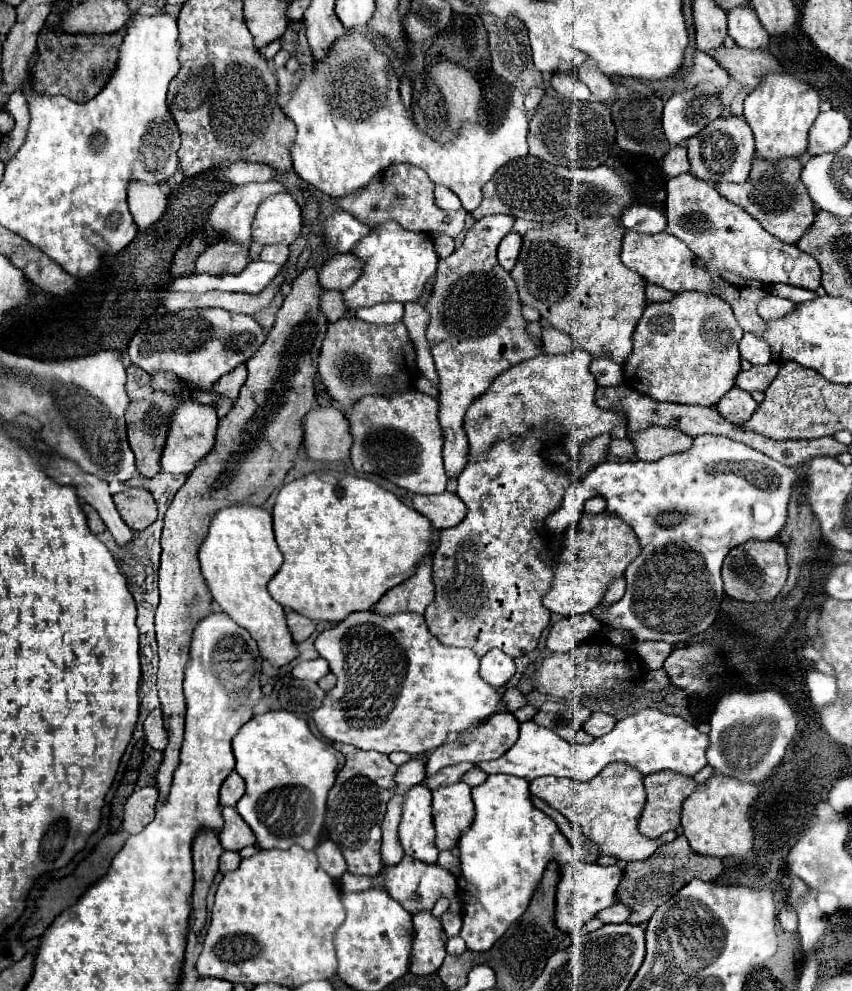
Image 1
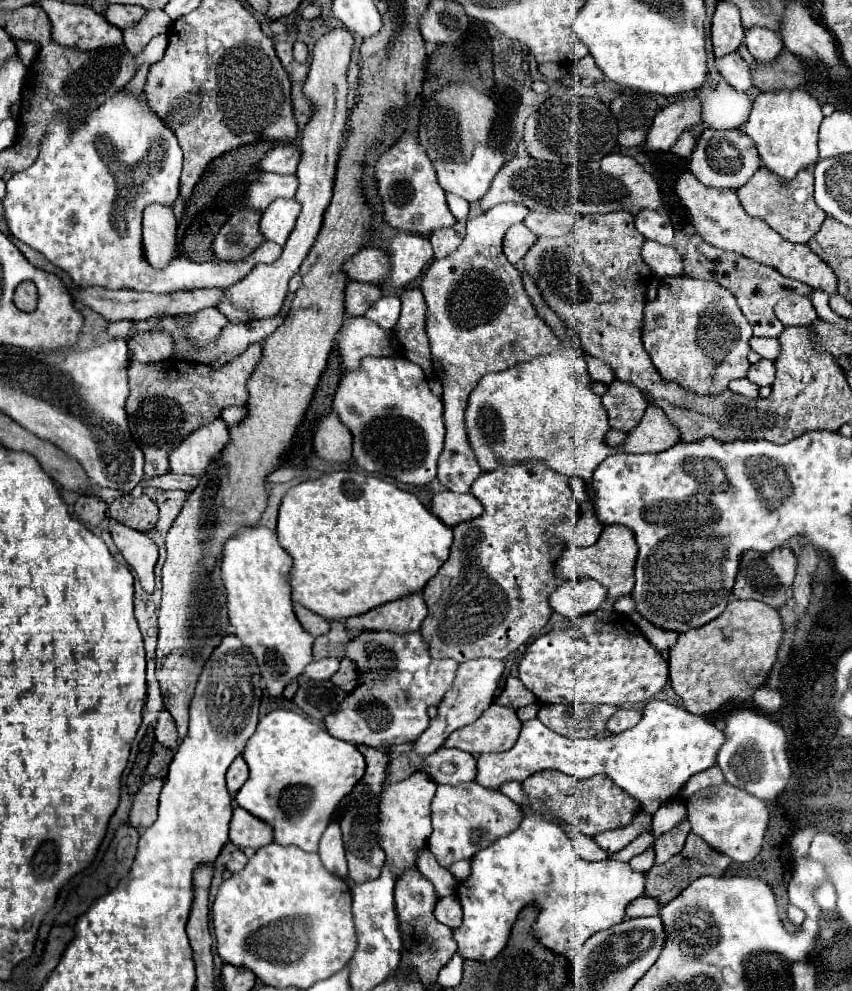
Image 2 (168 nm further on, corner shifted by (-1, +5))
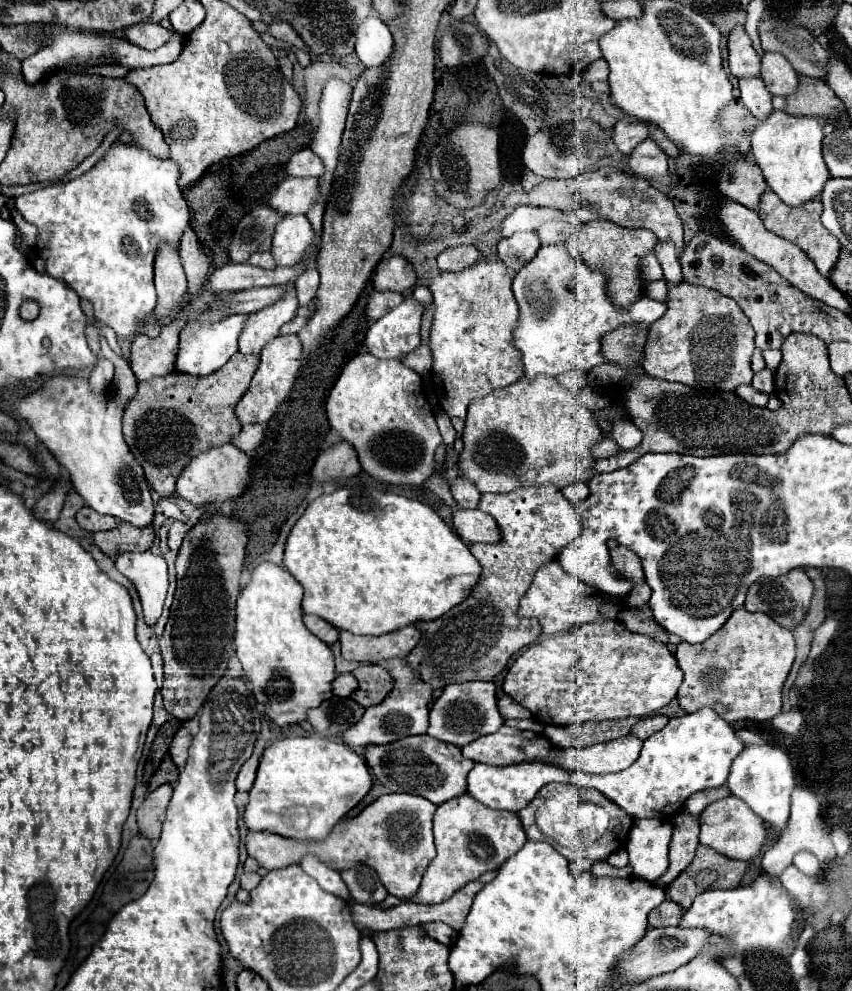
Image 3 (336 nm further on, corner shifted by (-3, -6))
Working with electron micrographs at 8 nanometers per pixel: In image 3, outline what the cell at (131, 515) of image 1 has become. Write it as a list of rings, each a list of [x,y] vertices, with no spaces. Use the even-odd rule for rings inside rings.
[[[120,521],[110,531],[94,533],[94,543],[106,555],[118,555],[124,551],[148,551],[154,543],[154,527],[136,527],[126,521]]]

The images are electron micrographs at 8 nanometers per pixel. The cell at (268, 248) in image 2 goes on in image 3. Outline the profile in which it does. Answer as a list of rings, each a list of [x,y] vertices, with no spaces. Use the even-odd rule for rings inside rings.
[[[254,253],[248,259],[248,263],[256,265],[256,267],[262,267],[262,269],[276,269],[276,261],[274,261],[272,253]]]

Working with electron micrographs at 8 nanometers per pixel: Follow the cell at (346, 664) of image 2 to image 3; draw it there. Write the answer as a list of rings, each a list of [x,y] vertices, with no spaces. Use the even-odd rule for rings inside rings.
[[[362,665],[362,667],[354,669],[352,675],[358,679],[358,689],[350,695],[350,699],[362,707],[380,705],[382,699],[392,689],[392,679],[390,679],[388,671],[380,665]],[[384,683],[386,683],[386,687],[384,687]],[[384,689],[386,689],[386,693],[384,693]]]

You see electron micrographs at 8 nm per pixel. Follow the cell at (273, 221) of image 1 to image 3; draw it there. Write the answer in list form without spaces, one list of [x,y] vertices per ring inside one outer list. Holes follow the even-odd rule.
[[[284,215],[274,229],[272,255],[278,267],[292,267],[300,261],[300,255],[314,241],[314,233],[306,215]]]

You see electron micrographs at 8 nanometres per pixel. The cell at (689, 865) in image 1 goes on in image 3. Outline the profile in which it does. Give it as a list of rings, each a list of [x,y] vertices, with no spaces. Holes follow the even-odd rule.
[[[698,845],[694,861],[664,891],[666,891],[666,897],[670,901],[676,901],[682,909],[688,909],[692,905],[694,897],[700,895],[700,893],[704,893],[704,891],[712,891],[712,889],[734,889],[734,887],[738,887],[740,881],[742,881],[744,871],[746,871],[746,867],[748,867],[748,863],[744,863],[744,861],[734,861],[734,859],[722,857],[714,849]]]

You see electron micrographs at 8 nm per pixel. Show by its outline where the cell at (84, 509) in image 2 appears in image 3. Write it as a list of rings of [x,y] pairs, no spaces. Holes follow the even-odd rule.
[[[82,507],[78,513],[76,513],[76,521],[82,529],[90,531],[90,533],[96,533],[96,531],[104,531],[104,529],[112,529],[116,525],[116,519],[110,517],[110,515],[100,515],[96,513],[94,509],[90,507]]]

